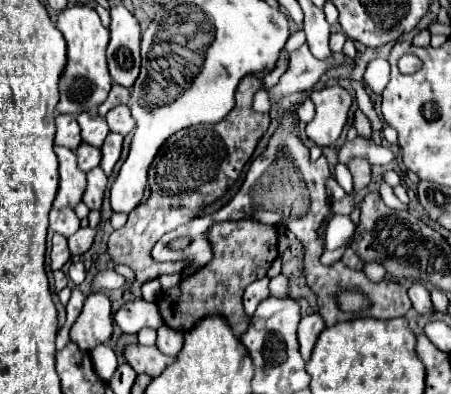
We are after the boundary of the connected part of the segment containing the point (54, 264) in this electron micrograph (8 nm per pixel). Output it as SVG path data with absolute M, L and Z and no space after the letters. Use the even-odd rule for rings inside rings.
M54 234L50 260L52 260L52 262L50 262L50 268L52 268L52 270L60 270L60 268L70 260L70 250L68 250L68 244L66 244L66 238L64 238L64 236Z

